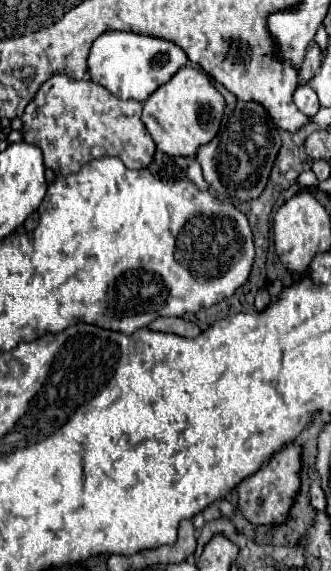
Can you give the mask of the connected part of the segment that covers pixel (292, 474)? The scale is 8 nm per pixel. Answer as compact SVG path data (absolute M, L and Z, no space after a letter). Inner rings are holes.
M285 446L273 458L263 464L253 476L245 478L239 486L239 508L243 516L253 524L277 524L283 522L293 504L293 496L299 490L299 470L301 470L301 450L299 446Z

